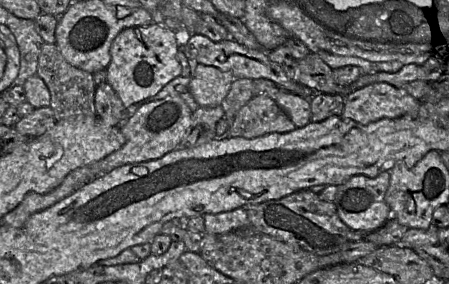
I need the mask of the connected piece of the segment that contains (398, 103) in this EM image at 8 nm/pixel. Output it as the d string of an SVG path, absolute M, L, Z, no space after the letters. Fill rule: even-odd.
M377 82L348 93L341 118L367 125L381 119L416 114L421 104L422 101L418 101L405 90Z

